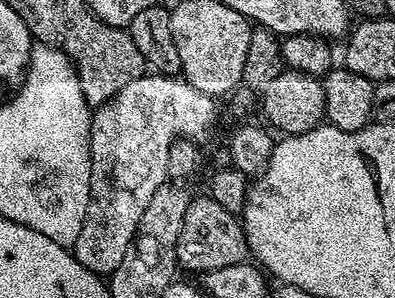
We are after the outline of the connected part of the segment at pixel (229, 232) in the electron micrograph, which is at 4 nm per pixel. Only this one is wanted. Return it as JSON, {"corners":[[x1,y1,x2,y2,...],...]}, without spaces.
{"corners":[[197,195,190,202,190,206,186,206,182,234,178,234,176,243,179,267,203,274,222,270,222,266,245,263,249,255,248,240,244,237,244,225,238,219,237,213,226,210,226,206,218,206,218,202,214,202,211,195,203,195]]}

